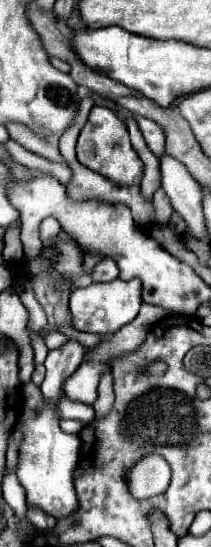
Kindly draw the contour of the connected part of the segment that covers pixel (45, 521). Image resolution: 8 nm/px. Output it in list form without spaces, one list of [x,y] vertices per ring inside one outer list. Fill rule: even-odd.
[[[28,505],[26,519],[28,519],[34,527],[38,527],[40,531],[50,531],[50,529],[54,529],[54,525],[56,525],[56,519],[54,519],[52,515],[48,515],[48,513],[44,513],[42,509],[32,507],[32,505]]]

